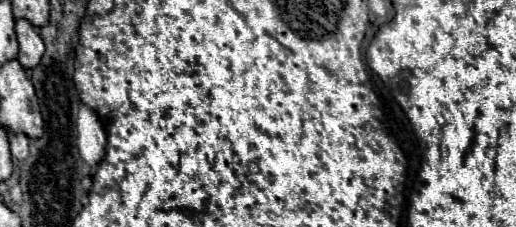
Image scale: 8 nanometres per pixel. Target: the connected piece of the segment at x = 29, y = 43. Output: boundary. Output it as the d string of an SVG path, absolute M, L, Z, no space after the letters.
M16 19L16 35L20 45L18 61L24 69L36 67L44 55L44 41L38 35L38 29L26 19Z

